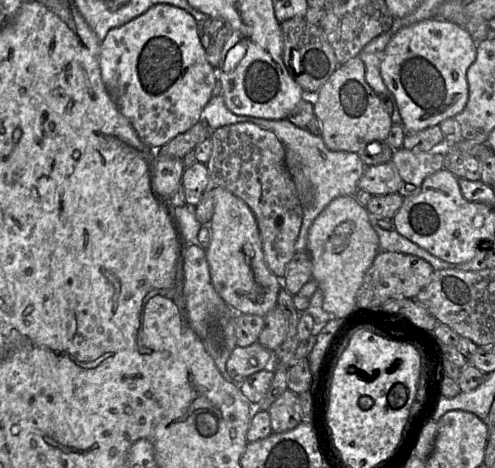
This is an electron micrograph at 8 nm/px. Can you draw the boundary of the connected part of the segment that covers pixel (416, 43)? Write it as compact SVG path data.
M433 17L400 29L384 49L380 73L395 97L406 133L454 118L469 98L467 71L477 57L477 42L453 22Z

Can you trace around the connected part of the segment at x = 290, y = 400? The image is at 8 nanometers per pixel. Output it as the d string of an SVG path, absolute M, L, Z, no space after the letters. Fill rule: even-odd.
M287 389L268 409L272 433L290 431L301 423L299 396Z

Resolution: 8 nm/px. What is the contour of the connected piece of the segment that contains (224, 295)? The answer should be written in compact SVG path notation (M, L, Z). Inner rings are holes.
M210 187L214 195L214 214L210 221L211 242L206 251L210 277L216 292L237 314L264 317L277 306L283 281L268 268L263 255L262 241L255 215L239 197L222 187Z

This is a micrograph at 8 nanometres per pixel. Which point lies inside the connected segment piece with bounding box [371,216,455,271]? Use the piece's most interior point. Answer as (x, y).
(390, 240)

